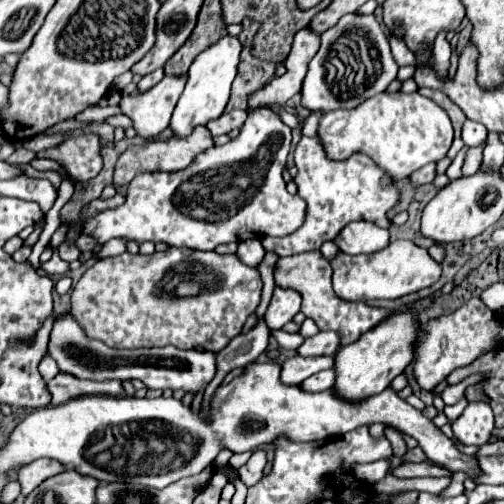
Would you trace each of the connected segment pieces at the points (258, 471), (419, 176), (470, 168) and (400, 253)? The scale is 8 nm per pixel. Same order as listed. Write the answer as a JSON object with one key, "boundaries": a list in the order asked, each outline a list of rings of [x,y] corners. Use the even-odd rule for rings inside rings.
{"boundaries":[[[[244,464],[242,468],[238,468],[238,474],[240,474],[240,480],[246,484],[246,486],[254,486],[262,476],[264,476],[264,466],[266,464]]],[[[429,163],[412,173],[410,179],[414,185],[421,186],[432,182],[436,175],[436,163]]],[[[484,146],[470,148],[470,150],[468,150],[466,160],[464,160],[464,166],[462,166],[462,174],[464,174],[464,176],[472,176],[472,174],[478,170],[480,160],[482,160],[482,150],[484,150]]],[[[396,240],[372,254],[348,256],[340,252],[338,258],[332,262],[332,270],[334,270],[334,292],[342,300],[368,302],[368,300],[394,300],[404,294],[432,286],[442,274],[442,264],[434,262],[426,250],[418,250],[414,242]]]]}

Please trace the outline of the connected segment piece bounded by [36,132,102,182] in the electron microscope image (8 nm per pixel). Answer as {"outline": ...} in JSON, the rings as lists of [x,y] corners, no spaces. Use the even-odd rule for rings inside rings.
{"outline":[[[80,134],[68,138],[58,148],[38,152],[36,158],[50,158],[58,162],[76,182],[88,182],[102,170],[102,138],[98,134]]]}

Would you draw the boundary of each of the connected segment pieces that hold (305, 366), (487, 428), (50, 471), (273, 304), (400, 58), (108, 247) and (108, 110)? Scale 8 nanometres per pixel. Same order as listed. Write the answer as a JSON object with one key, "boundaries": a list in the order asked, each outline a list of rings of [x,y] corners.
{"boundaries":[[[[294,356],[282,364],[282,368],[286,368],[286,374],[282,374],[282,382],[300,384],[308,376],[322,372],[326,368],[332,368],[332,366],[334,366],[334,356],[310,356],[310,358]]],[[[470,402],[462,416],[452,422],[454,438],[462,444],[482,446],[488,442],[495,428],[495,418],[488,402]]],[[[40,458],[40,460],[34,460],[32,464],[24,466],[18,474],[18,480],[22,484],[22,494],[28,496],[36,486],[40,486],[46,478],[52,478],[60,472],[68,470],[64,464],[60,462],[54,462],[54,460],[48,460],[48,458]]],[[[274,288],[274,296],[270,300],[270,306],[264,314],[266,326],[270,330],[280,330],[284,324],[288,324],[298,312],[300,312],[300,294],[290,288]]],[[[396,38],[396,46],[392,48],[392,56],[396,56],[398,66],[416,66],[414,54],[406,48],[406,44],[400,38]]],[[[110,240],[110,242],[106,242],[102,248],[100,248],[100,252],[96,254],[96,258],[108,258],[108,256],[116,256],[116,254],[122,254],[126,250],[126,242],[122,242],[122,240]]],[[[118,105],[115,107],[107,106],[104,108],[95,106],[93,108],[87,108],[84,112],[78,114],[75,119],[77,119],[77,121],[79,122],[93,121],[97,123],[102,123],[109,117],[117,114],[122,114]]]]}

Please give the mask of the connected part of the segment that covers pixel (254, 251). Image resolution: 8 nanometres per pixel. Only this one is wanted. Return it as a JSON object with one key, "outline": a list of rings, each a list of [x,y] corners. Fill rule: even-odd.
{"outline":[[[248,240],[248,242],[242,242],[238,244],[238,250],[236,250],[236,256],[240,258],[240,262],[244,262],[246,266],[258,266],[264,258],[264,250],[262,250],[262,244],[260,240]]]}

